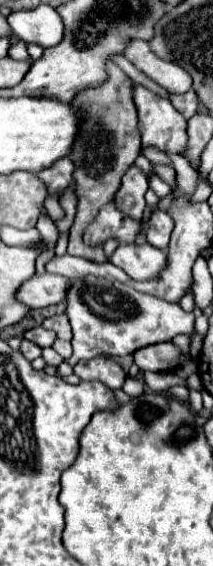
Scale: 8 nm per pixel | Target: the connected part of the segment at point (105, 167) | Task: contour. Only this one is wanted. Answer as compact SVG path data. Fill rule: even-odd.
M107 63L107 81L101 87L89 87L85 91L79 91L71 105L79 111L79 133L77 139L69 151L69 159L75 163L75 185L77 185L77 215L75 223L69 233L69 255L93 259L93 261L105 261L105 253L101 247L87 247L83 243L83 231L93 221L97 211L115 197L123 173L129 169L129 165L137 159L141 151L141 135L137 129L137 109L133 103L133 81L115 65Z

